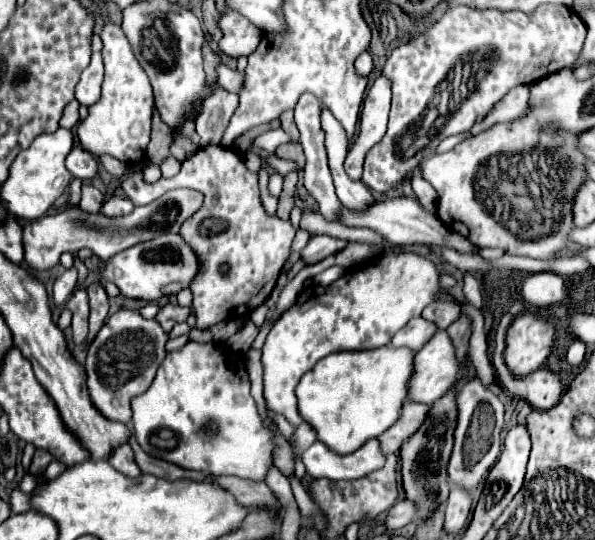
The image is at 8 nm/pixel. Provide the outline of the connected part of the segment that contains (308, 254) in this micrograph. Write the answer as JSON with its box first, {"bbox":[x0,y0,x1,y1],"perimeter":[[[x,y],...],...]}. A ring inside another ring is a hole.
{"bbox":[301,234,349,264],"perimeter":[[[321,234],[321,236],[315,236],[309,240],[309,244],[301,250],[301,258],[307,264],[313,264],[313,262],[319,262],[319,260],[343,250],[347,244],[349,244],[347,240],[339,240],[339,238]]]}

